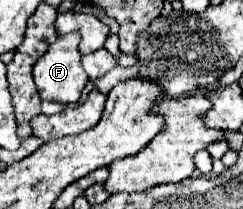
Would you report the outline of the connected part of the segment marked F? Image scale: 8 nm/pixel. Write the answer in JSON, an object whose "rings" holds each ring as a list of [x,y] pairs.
{"rings":[[[77,32],[59,36],[57,42],[53,42],[49,46],[49,50],[33,66],[33,78],[35,78],[35,84],[37,84],[39,96],[43,100],[57,100],[57,102],[65,102],[65,104],[79,100],[81,90],[85,88],[85,84],[89,80],[89,76],[85,74],[83,64],[81,64],[79,42],[81,42],[81,34],[77,34]]]}

